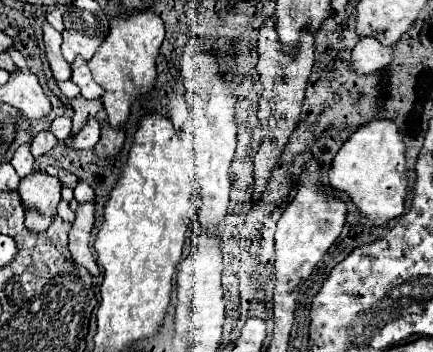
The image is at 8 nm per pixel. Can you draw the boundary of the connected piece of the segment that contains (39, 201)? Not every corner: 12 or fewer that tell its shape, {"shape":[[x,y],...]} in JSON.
{"shape":[[46,172],[20,180],[26,228],[46,230],[62,200],[62,184]]}

